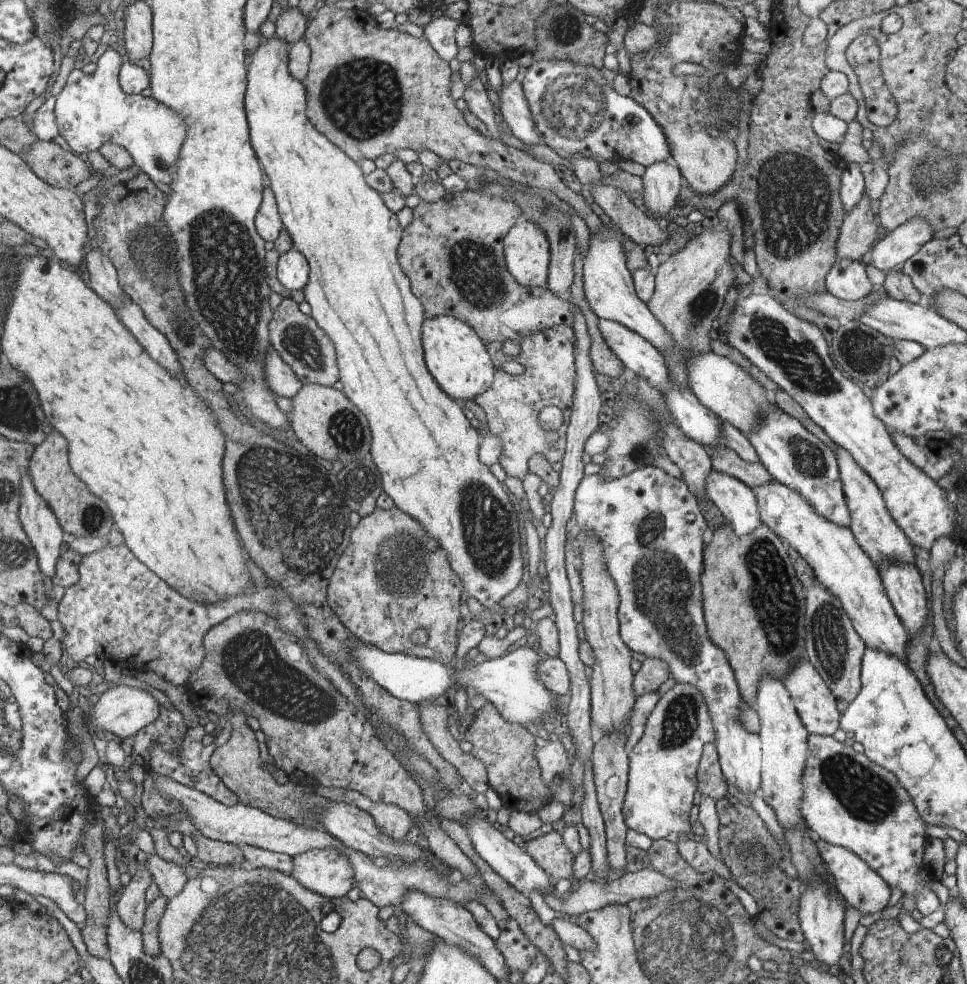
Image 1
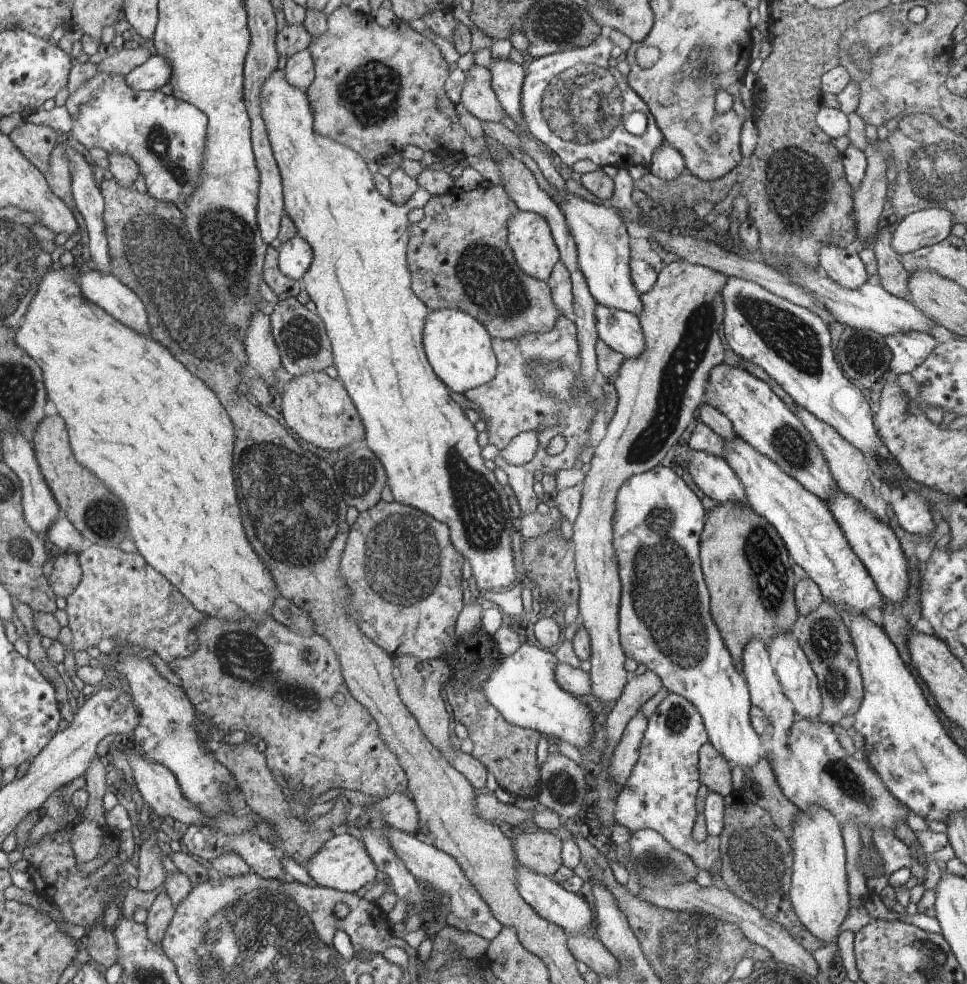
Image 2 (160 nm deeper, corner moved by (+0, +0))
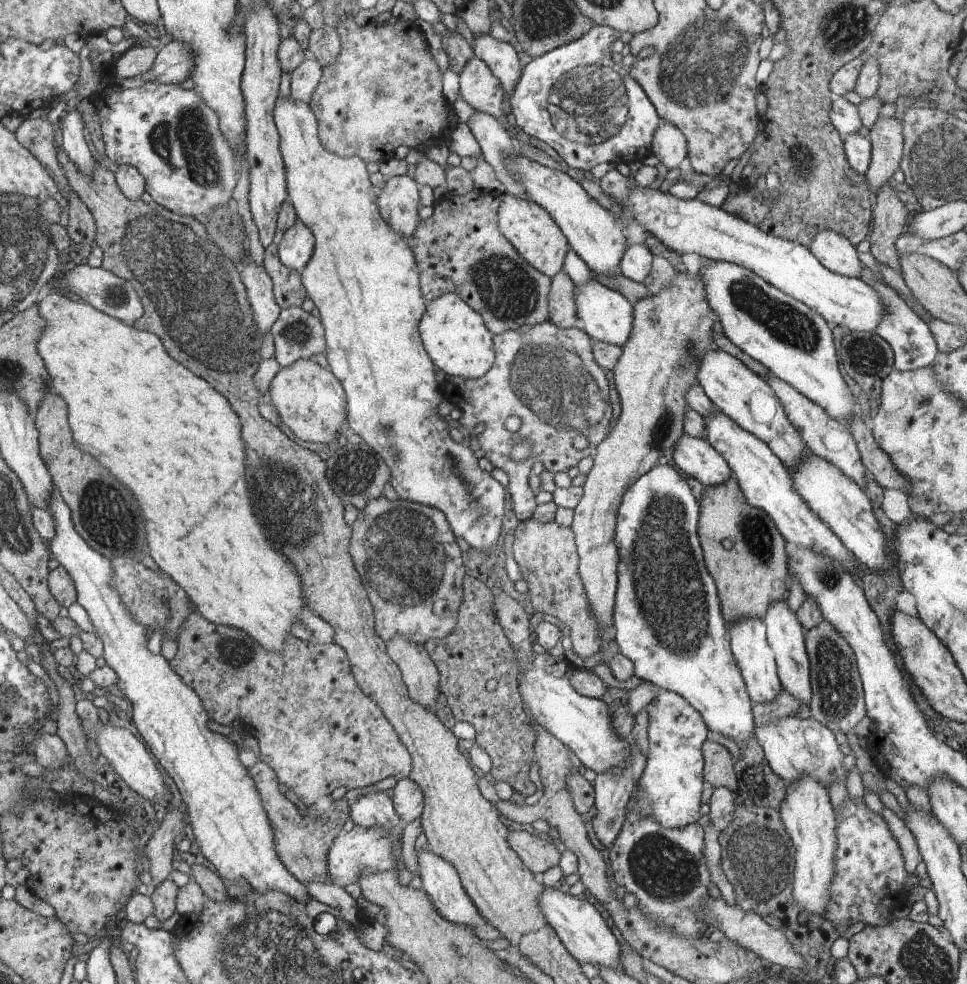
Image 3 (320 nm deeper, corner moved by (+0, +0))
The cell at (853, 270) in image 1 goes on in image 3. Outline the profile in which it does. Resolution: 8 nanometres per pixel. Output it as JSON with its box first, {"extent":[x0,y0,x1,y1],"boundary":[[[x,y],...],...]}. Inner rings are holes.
{"extent":[807,230,864,278],"boundary":[[[822,230],[807,246],[816,259],[831,272],[848,278],[861,278],[864,265],[857,248],[842,234],[834,230]]]}

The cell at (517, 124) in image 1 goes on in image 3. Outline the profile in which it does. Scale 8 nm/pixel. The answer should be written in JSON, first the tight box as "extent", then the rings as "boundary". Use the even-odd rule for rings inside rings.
{"extent":[472,33,523,95],"boundary":[[[489,33],[475,36],[472,48],[475,56],[490,68],[492,76],[498,80],[502,90],[511,95],[523,73],[518,49],[510,43],[495,40]]]}

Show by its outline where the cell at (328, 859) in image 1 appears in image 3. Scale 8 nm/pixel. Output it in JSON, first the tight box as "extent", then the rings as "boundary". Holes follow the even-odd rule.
{"extent":[327,825,399,888],"boundary":[[[358,825],[345,834],[336,838],[331,854],[327,855],[328,874],[332,885],[346,888],[348,884],[358,882],[364,874],[378,874],[395,871],[399,864],[396,862],[394,838],[382,828],[362,828]]]}

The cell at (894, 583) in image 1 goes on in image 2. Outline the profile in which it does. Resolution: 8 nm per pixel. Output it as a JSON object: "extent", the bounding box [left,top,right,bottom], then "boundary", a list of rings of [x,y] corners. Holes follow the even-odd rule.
{"extent":[825,488,909,603],"boundary":[[[840,488],[836,489],[835,493],[825,503],[840,525],[852,550],[871,574],[872,580],[876,583],[883,598],[893,603],[906,601],[909,584],[908,561],[898,538],[888,524],[879,521],[879,518],[870,513],[860,501]]]}

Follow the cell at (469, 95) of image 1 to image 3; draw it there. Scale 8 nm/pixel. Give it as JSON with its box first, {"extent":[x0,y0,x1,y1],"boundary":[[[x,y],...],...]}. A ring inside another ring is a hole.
{"extent":[459,56,504,118],"boundary":[[[474,56],[459,75],[459,90],[463,100],[478,112],[500,118],[504,112],[504,90],[490,72],[490,68]]]}

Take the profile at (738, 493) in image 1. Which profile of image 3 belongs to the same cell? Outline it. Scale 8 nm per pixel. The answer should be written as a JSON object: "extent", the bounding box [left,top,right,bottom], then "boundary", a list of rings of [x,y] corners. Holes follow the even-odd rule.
{"extent":[673,434,732,488],"boundary":[[[682,434],[673,447],[678,468],[698,480],[704,488],[726,484],[732,477],[728,464],[704,438]]]}

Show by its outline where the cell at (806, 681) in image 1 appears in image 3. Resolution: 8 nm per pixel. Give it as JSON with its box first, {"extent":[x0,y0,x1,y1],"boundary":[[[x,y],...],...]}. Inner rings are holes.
{"extent":[763,602,812,706],"boundary":[[[772,602],[766,612],[763,622],[766,624],[767,640],[772,648],[777,666],[777,674],[783,690],[792,694],[796,700],[809,706],[812,700],[812,680],[810,675],[810,660],[805,646],[805,630],[792,614],[785,602]]]}

